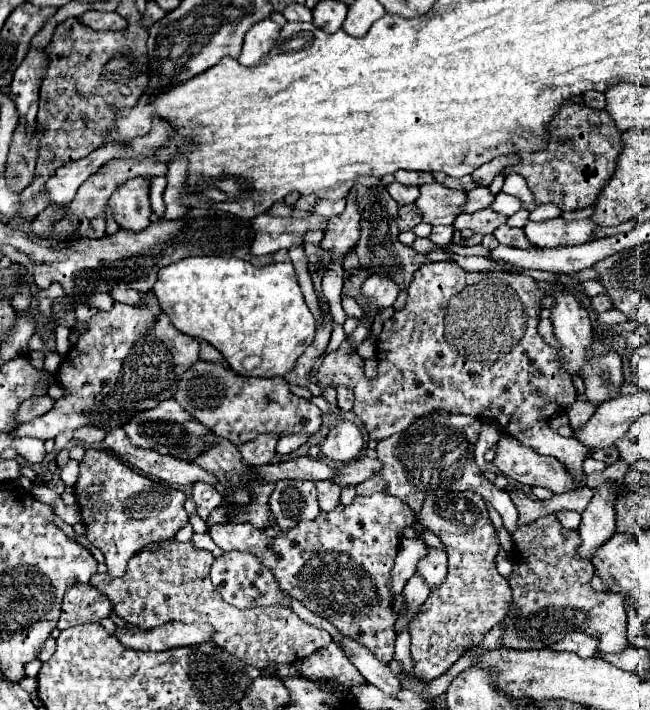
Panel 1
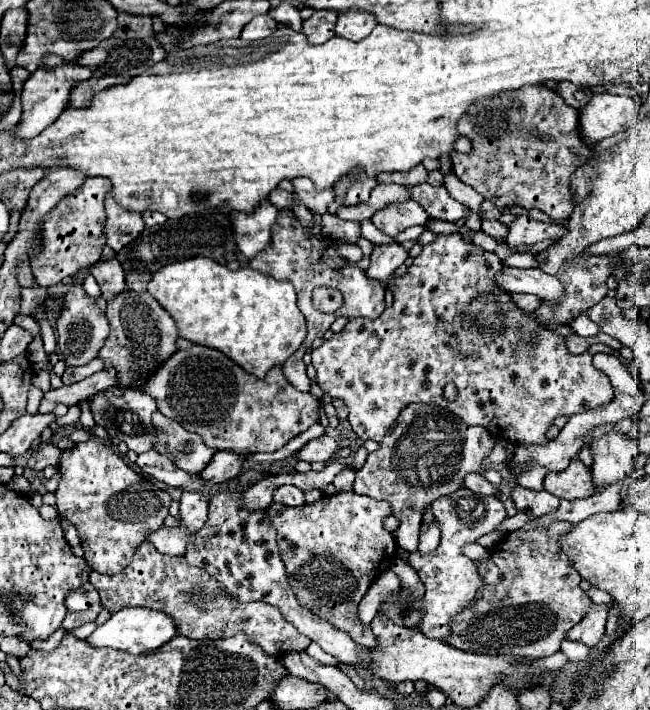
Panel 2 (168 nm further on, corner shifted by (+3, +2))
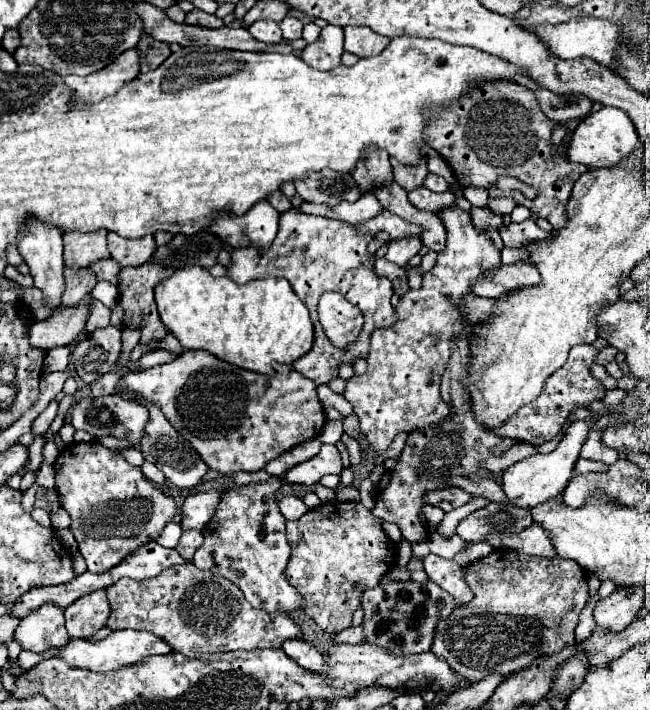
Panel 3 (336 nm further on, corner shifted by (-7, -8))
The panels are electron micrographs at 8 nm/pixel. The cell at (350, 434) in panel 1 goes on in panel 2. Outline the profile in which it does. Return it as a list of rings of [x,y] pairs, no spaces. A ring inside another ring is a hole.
[[[323,434],[311,442],[307,442],[299,452],[297,452],[297,460],[305,460],[305,462],[327,462],[335,452],[337,452],[339,444],[335,438]]]

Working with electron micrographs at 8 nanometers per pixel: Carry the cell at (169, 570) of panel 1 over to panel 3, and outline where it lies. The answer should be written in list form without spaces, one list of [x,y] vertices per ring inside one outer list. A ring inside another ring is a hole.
[[[185,562],[181,566],[171,566],[163,570],[161,574],[147,578],[147,580],[133,580],[133,578],[121,578],[113,586],[105,588],[107,598],[111,602],[111,618],[107,620],[107,626],[113,630],[133,628],[133,630],[149,630],[157,634],[159,638],[165,638],[165,642],[179,650],[181,654],[199,658],[201,654],[213,654],[213,652],[229,652],[229,650],[247,650],[247,648],[281,648],[281,644],[289,638],[305,640],[305,634],[301,628],[285,614],[267,614],[263,610],[255,610],[241,594],[241,590],[227,582],[225,578],[219,578],[207,570],[195,568],[191,562]]]

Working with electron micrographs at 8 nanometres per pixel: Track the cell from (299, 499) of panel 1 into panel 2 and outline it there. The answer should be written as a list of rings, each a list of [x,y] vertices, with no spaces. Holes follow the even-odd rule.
[[[281,486],[281,488],[277,488],[273,500],[277,504],[283,504],[283,506],[303,506],[305,504],[303,490],[293,488],[293,486]]]

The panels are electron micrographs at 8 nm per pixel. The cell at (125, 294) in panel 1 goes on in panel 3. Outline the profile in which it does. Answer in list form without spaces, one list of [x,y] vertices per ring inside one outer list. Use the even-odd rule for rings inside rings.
[[[111,258],[109,260],[103,260],[103,262],[95,262],[95,266],[91,266],[93,274],[97,276],[97,280],[107,280],[111,284],[119,284],[119,270],[121,266],[117,262],[113,262]]]

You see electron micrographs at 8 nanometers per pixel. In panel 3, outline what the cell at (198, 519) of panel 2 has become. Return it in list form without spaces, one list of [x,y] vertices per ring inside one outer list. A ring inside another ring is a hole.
[[[185,530],[185,532],[181,534],[181,540],[179,540],[179,544],[177,544],[175,550],[177,550],[185,560],[191,560],[193,554],[195,554],[195,550],[197,550],[201,544],[203,544],[203,532],[201,532],[201,530]]]

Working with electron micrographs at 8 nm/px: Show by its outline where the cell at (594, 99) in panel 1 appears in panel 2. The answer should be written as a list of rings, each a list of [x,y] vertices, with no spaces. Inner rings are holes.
[[[559,82],[555,92],[565,100],[565,104],[569,104],[575,110],[581,110],[593,96],[593,92],[587,86],[577,86],[573,82]]]

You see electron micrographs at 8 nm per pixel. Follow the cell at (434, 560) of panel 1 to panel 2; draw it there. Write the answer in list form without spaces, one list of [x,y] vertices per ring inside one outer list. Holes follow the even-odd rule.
[[[433,520],[431,524],[423,524],[419,536],[419,552],[437,550],[439,538],[441,538],[441,528],[437,528],[437,520]]]

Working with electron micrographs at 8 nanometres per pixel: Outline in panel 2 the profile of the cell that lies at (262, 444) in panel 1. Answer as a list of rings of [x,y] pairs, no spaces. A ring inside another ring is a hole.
[[[215,452],[213,460],[199,474],[205,484],[223,484],[241,472],[241,456],[235,452]]]

